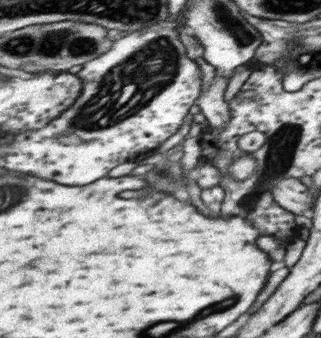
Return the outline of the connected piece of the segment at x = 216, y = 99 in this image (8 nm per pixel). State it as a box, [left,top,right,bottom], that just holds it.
[196,76,230,128]

